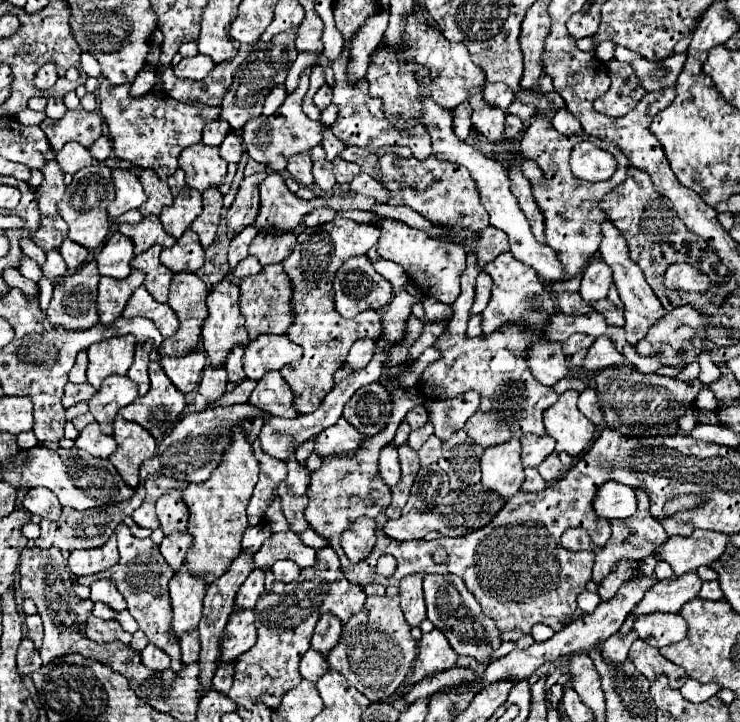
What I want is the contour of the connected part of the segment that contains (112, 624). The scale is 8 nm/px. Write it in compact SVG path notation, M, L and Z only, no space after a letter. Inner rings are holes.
M88 616L86 622L86 636L94 642L112 642L112 640L120 640L124 644L128 644L132 640L132 634L128 634L120 622L116 620L100 620L96 616Z

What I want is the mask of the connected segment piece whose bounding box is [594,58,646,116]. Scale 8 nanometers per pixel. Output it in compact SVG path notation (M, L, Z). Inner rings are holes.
M612 58L608 62L608 74L612 78L612 86L606 94L596 98L594 110L606 116L624 116L640 102L646 92L634 78L632 68L624 62Z

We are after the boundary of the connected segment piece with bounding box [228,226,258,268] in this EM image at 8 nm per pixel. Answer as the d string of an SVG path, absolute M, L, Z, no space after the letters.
M248 226L248 228L244 228L244 232L240 232L240 234L236 234L232 238L230 252L228 252L228 264L230 264L230 268L236 268L236 264L248 256L248 246L256 238L256 234L258 234L258 230L254 226Z

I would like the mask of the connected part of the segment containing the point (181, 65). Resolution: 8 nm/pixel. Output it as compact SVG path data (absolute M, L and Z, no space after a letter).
M196 54L194 58L182 58L182 62L178 62L174 66L174 74L180 78L192 78L192 80L202 80L208 76L208 72L214 68L214 62L204 56L204 54Z

